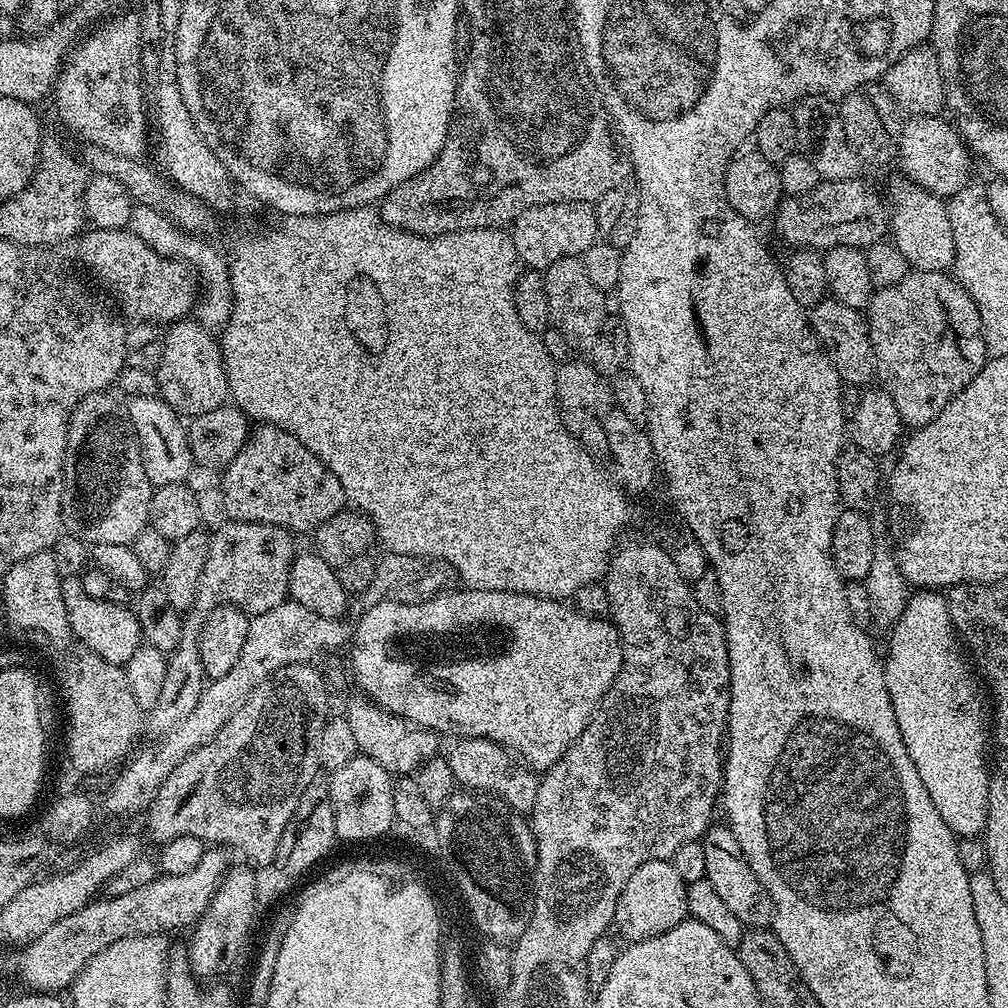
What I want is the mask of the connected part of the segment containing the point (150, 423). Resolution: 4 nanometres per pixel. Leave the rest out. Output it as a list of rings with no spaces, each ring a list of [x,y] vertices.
[[[159,396],[154,398],[134,398],[126,404],[128,417],[132,420],[132,428],[136,431],[136,441],[140,443],[140,457],[142,458],[142,470],[146,470],[146,478],[157,488],[170,486],[171,484],[183,484],[194,471],[192,455],[190,454],[190,442],[185,421],[173,410],[165,400]]]

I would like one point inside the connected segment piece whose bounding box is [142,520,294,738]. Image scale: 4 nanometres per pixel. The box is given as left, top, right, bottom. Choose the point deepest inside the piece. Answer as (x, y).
(247, 566)

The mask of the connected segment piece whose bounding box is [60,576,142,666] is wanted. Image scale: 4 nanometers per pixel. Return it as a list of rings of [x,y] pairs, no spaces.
[[[79,576],[63,577],[60,585],[62,602],[66,602],[66,618],[70,618],[72,636],[90,650],[94,650],[98,658],[106,658],[106,662],[121,666],[130,662],[134,650],[138,650],[142,643],[135,611],[127,603],[115,604],[102,598],[90,598],[90,594],[82,590]]]

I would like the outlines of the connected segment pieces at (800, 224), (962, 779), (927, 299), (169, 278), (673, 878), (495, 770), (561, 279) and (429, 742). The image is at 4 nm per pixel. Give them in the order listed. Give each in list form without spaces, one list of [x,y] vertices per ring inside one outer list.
[[[864,178],[821,180],[818,186],[814,186],[814,190],[809,190],[806,194],[789,196],[781,203],[774,217],[776,232],[786,243],[792,244],[788,246],[793,249],[827,250],[834,246],[854,246],[866,250],[871,244],[877,244],[878,241],[885,239],[890,232],[890,208],[885,197],[881,196],[864,181]]]
[[[940,590],[913,591],[903,614],[892,625],[890,635],[888,656],[886,652],[883,657],[884,677],[890,702],[894,706],[894,718],[898,718],[902,742],[918,770],[918,778],[922,778],[922,786],[926,786],[946,826],[950,826],[957,837],[979,837],[988,823],[990,704],[984,701],[985,689],[952,626],[945,593]]]
[[[912,270],[909,271],[906,278],[902,278],[902,282],[894,282],[894,286],[876,288],[872,293],[872,301],[869,302],[866,309],[866,319],[868,321],[870,342],[872,343],[872,356],[876,360],[875,379],[878,381],[879,387],[883,388],[886,394],[890,394],[890,398],[894,401],[894,406],[898,406],[898,414],[901,421],[907,427],[909,424],[909,429],[912,430],[934,422],[934,418],[938,418],[938,414],[942,414],[942,410],[946,410],[946,406],[950,406],[952,399],[964,391],[966,386],[970,386],[970,382],[990,359],[988,347],[984,341],[984,331],[978,314],[978,306],[974,306],[970,294],[948,272],[917,272]]]
[[[92,228],[79,237],[78,243],[85,266],[116,295],[125,317],[167,326],[174,320],[185,319],[193,311],[198,295],[198,276],[184,261],[163,257],[142,238],[123,228]]]
[[[671,859],[642,862],[634,874],[630,874],[630,882],[622,886],[622,894],[616,907],[615,931],[625,936],[625,941],[649,940],[658,938],[658,934],[666,934],[666,930],[674,930],[688,916],[686,906],[686,890],[682,874],[674,870]]]
[[[462,736],[455,742],[457,744],[446,752],[446,759],[457,785],[473,792],[491,792],[503,798],[515,812],[531,813],[540,781],[529,765],[517,759],[503,744],[481,736]]]
[[[575,256],[558,258],[549,268],[543,269],[544,276],[544,300],[548,303],[548,316],[551,327],[556,328],[569,349],[580,348],[587,350],[598,335],[598,326],[602,326],[606,309],[604,309],[605,293],[590,282],[586,275],[586,266],[583,259]]]
[[[356,694],[349,702],[346,715],[350,722],[350,730],[354,734],[357,753],[369,756],[393,777],[415,773],[425,761],[439,753],[439,737],[435,731],[421,728],[414,722],[394,714],[364,694]]]

